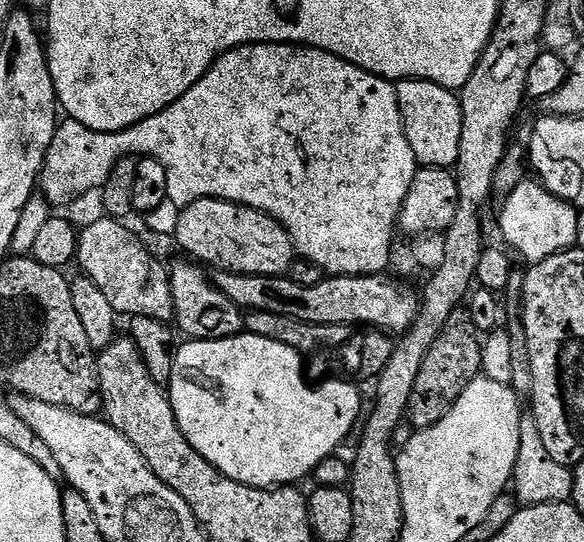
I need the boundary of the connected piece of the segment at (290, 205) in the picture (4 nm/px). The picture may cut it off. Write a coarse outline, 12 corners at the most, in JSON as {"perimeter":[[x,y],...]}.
{"perimeter":[[242,45],[116,133],[67,119],[41,193],[169,171],[333,277],[388,272],[417,162],[392,82]]}

